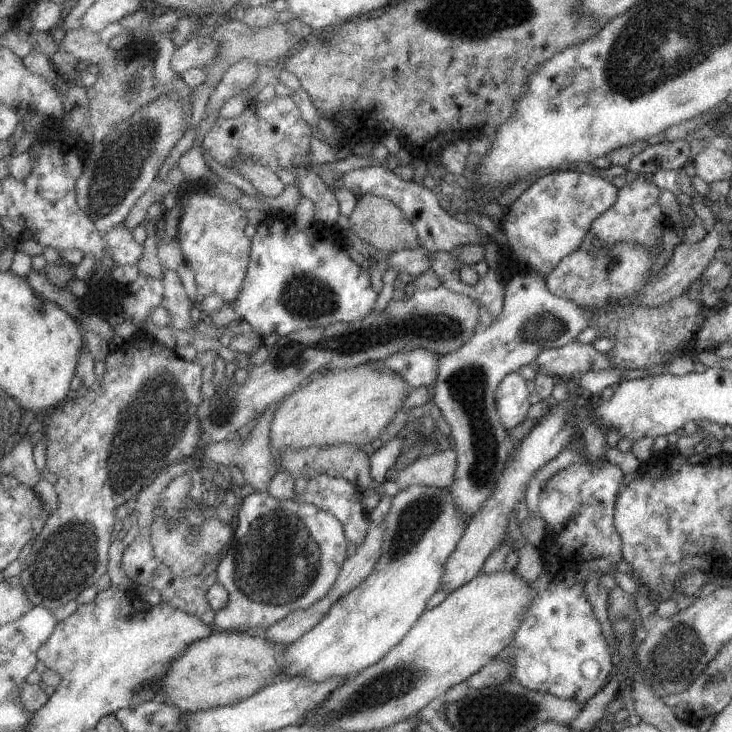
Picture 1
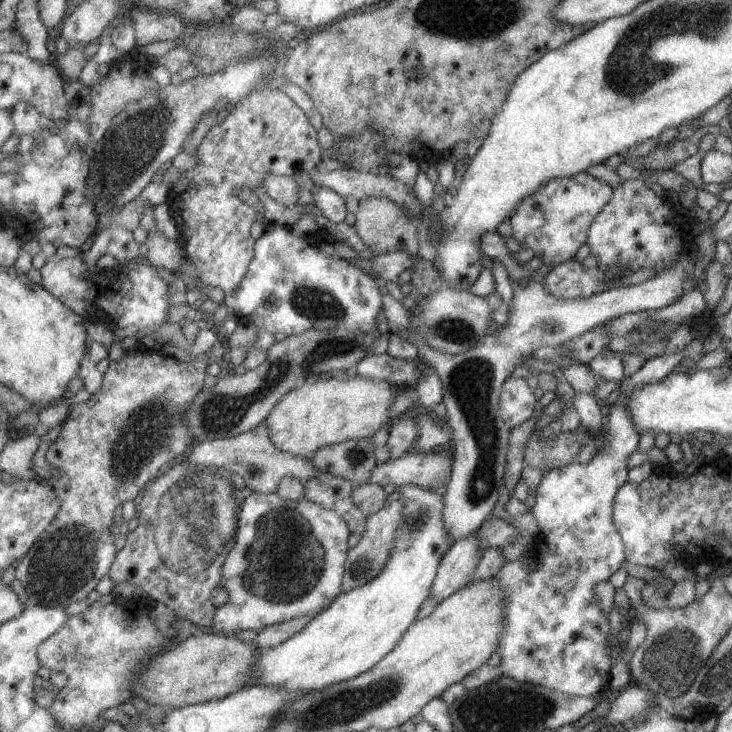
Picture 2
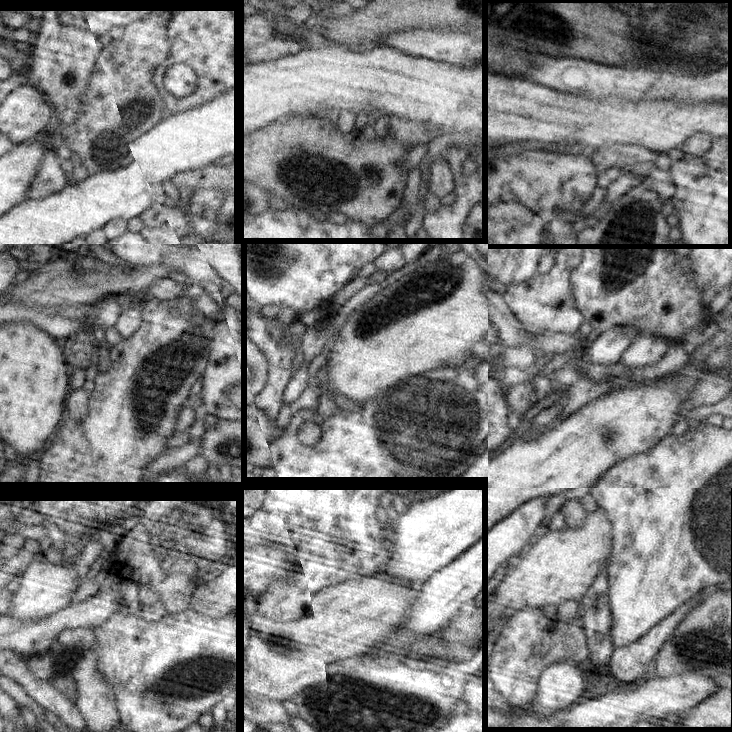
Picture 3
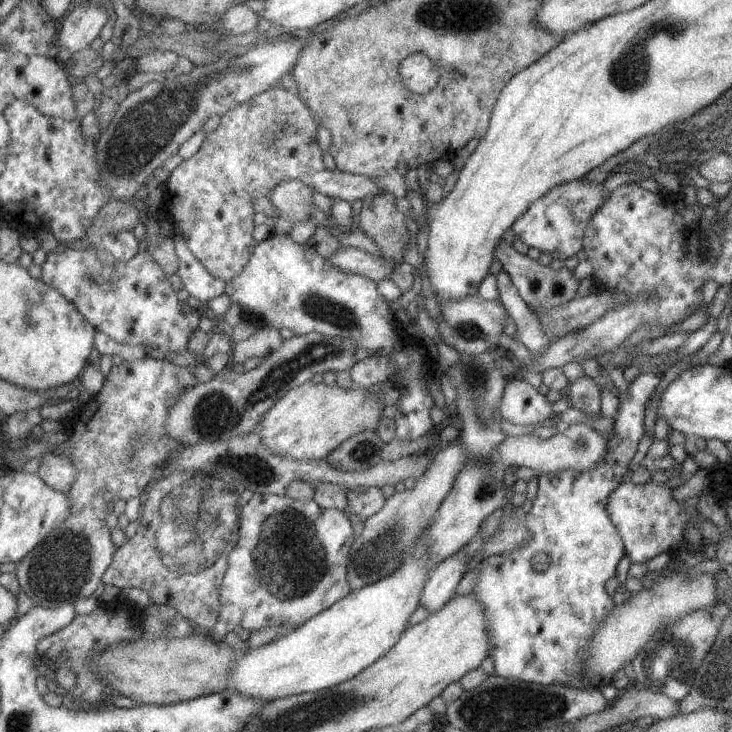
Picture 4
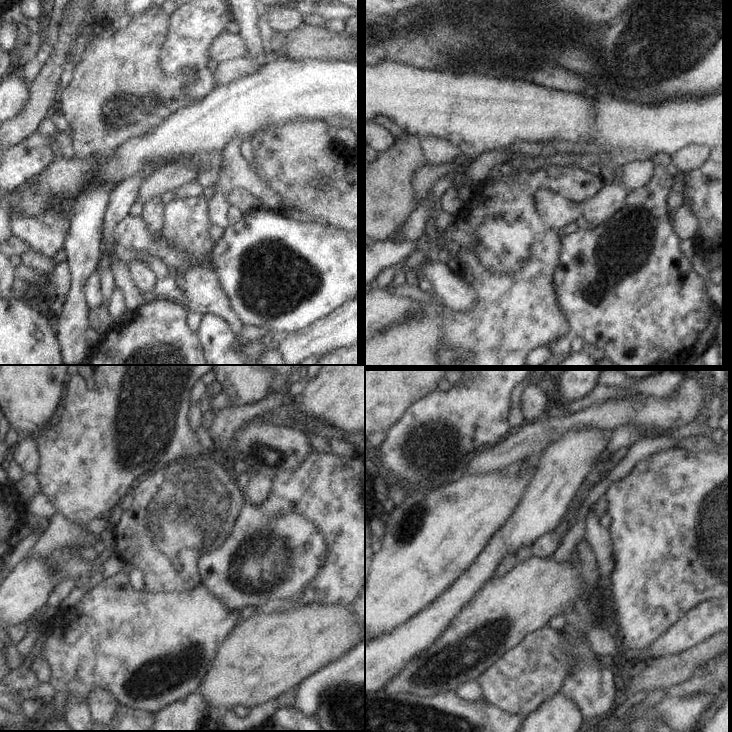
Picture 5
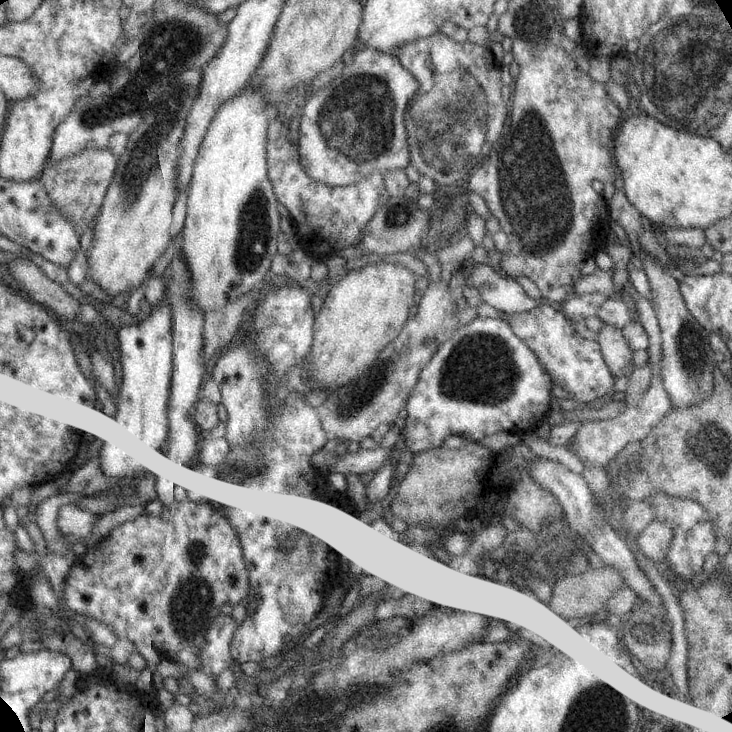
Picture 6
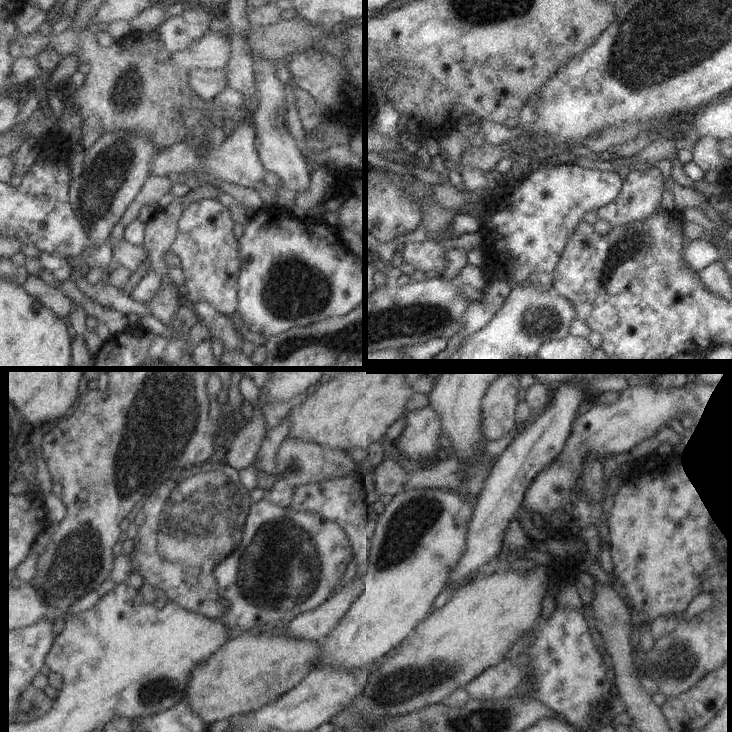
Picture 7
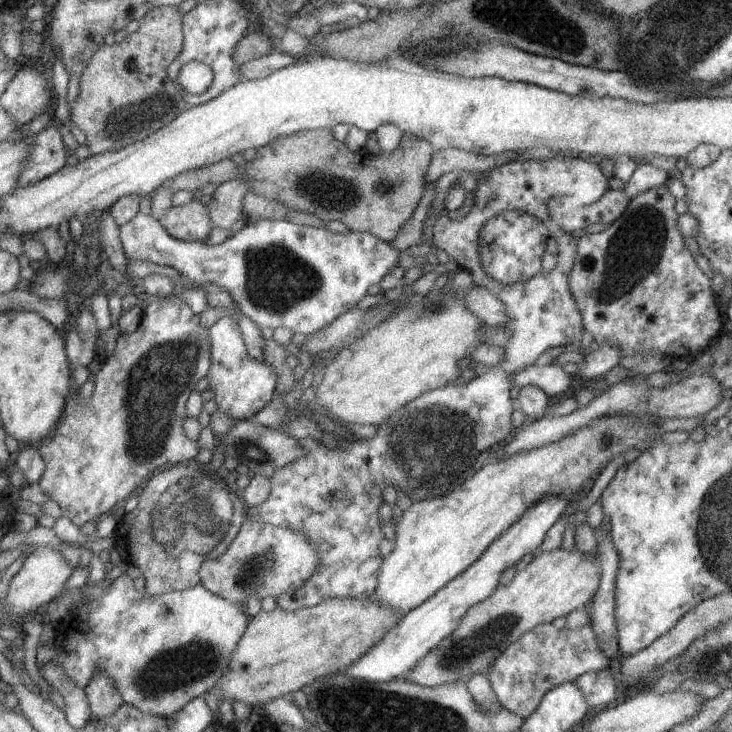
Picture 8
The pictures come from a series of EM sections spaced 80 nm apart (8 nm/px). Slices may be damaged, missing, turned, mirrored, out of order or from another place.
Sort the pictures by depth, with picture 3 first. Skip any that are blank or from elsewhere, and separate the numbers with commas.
3, 8, 5, 6, 7, 1, 2, 4

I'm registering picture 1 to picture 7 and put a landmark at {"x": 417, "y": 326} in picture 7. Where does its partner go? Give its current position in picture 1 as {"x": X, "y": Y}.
{"x": 415, "y": 334}

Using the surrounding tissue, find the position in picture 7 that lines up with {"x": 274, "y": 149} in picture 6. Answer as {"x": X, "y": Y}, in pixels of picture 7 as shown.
{"x": 360, "y": 587}

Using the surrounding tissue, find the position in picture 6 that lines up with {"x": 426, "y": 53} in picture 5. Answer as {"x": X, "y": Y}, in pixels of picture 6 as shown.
{"x": 459, "y": 671}

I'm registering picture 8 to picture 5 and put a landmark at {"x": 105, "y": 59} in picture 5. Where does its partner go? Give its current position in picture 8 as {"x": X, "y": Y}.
{"x": 115, "y": 62}

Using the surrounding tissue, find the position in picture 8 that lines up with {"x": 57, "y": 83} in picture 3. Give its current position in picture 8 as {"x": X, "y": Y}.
{"x": 64, "y": 64}

